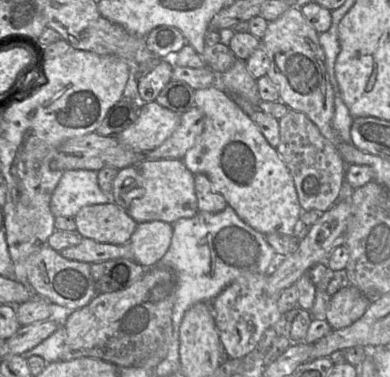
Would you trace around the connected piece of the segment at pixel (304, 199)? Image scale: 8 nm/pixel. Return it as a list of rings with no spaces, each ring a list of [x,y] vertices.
[[[289,109],[278,121],[279,144],[276,149],[293,178],[299,204],[303,212],[315,210],[324,213],[341,198],[346,163],[337,148],[320,133],[318,127],[304,113]]]

